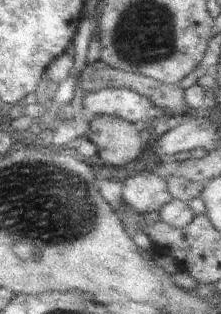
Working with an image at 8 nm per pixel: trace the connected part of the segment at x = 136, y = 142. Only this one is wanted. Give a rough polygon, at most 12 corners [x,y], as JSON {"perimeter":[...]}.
{"perimeter":[[96,117],[87,125],[97,156],[115,166],[145,150],[133,123]]}

